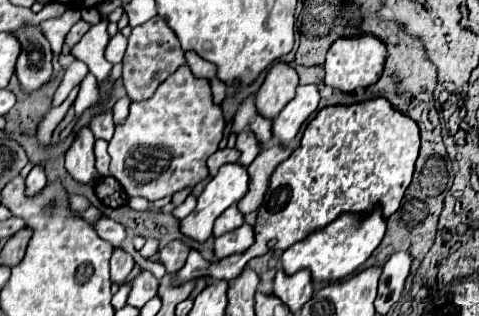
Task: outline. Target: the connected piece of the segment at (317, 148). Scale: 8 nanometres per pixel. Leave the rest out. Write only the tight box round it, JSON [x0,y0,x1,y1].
[171,98,417,286]

